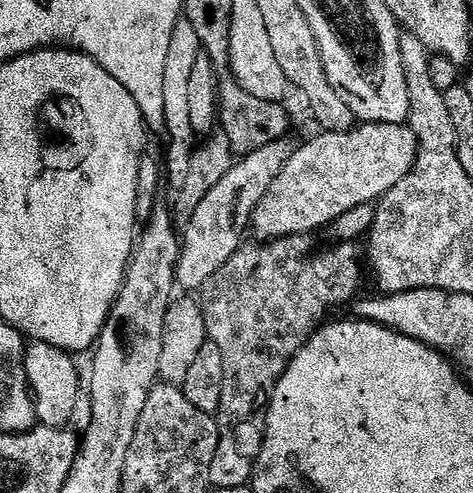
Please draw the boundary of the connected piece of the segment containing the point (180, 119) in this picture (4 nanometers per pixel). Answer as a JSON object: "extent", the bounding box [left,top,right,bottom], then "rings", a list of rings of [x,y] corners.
{"extent":[165,17,203,192],"rings":[[[180,17],[177,25],[173,29],[173,41],[169,41],[169,57],[165,60],[165,132],[166,138],[171,140],[167,143],[167,163],[165,159],[165,179],[169,184],[172,192],[179,191],[185,185],[185,177],[189,173],[189,161],[193,157],[197,146],[197,136],[193,125],[189,125],[189,80],[193,73],[193,64],[197,62],[197,57],[203,54],[203,46],[201,40],[197,37],[193,25],[189,25],[189,21],[185,17]]]}

